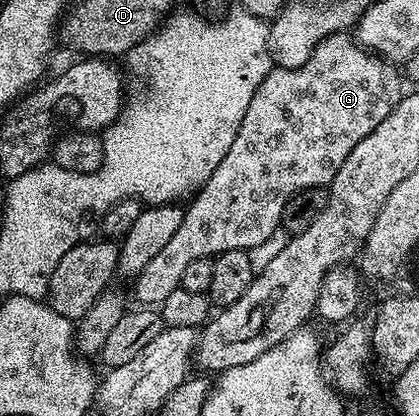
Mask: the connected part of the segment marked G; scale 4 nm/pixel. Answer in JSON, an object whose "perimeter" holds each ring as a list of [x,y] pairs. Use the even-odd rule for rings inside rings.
{"perimeter":[[[349,33],[329,35],[314,49],[311,57],[303,65],[298,67],[274,66],[273,70],[267,73],[265,80],[257,87],[255,97],[251,99],[251,105],[247,105],[247,113],[243,113],[243,125],[239,125],[239,133],[235,133],[235,141],[231,141],[231,149],[227,149],[227,157],[223,157],[223,161],[219,161],[219,165],[213,170],[209,180],[201,186],[200,191],[192,196],[193,204],[184,208],[183,225],[179,225],[175,237],[171,237],[171,241],[167,241],[167,246],[148,263],[147,269],[143,269],[143,273],[137,275],[135,286],[137,286],[137,299],[141,302],[138,304],[159,305],[163,301],[167,301],[168,295],[176,287],[180,287],[187,264],[190,261],[196,261],[198,257],[215,257],[227,249],[249,251],[263,245],[263,241],[267,241],[267,237],[274,235],[281,227],[283,209],[287,205],[287,201],[291,201],[291,197],[298,195],[300,191],[306,191],[312,187],[328,188],[335,173],[339,173],[339,165],[343,165],[343,161],[347,161],[351,149],[355,149],[355,145],[359,145],[359,141],[363,141],[363,137],[367,137],[367,133],[371,133],[371,129],[375,129],[375,125],[379,125],[379,121],[383,121],[383,117],[387,117],[387,113],[391,113],[391,109],[395,109],[395,105],[399,105],[403,94],[401,79],[403,83],[402,72],[394,64],[390,63],[388,59],[382,59],[380,55],[374,55],[372,51],[368,51]]]}

